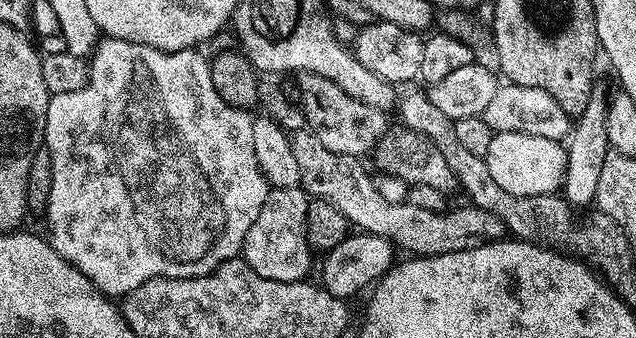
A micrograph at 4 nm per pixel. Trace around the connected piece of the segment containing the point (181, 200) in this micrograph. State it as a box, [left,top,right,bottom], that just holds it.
[43,36,270,299]

